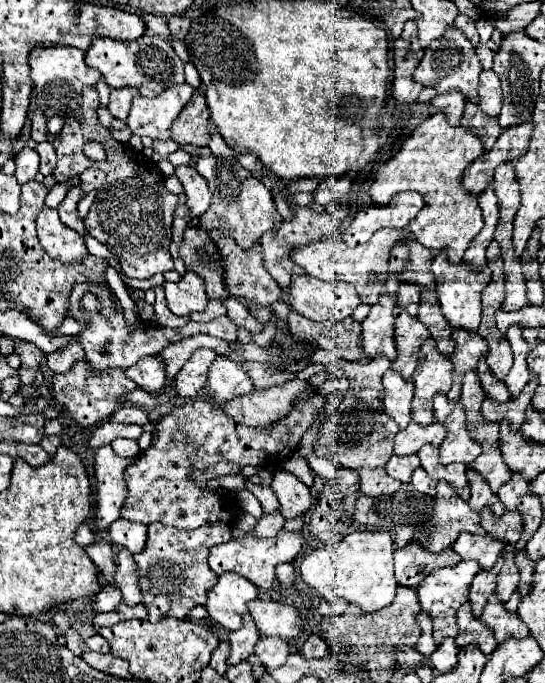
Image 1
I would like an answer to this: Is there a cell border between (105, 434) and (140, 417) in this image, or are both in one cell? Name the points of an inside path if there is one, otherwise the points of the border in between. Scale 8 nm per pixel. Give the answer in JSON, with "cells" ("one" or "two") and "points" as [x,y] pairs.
{"cells":"two","points":[[108,420],[116,423],[138,424],[142,426]]}

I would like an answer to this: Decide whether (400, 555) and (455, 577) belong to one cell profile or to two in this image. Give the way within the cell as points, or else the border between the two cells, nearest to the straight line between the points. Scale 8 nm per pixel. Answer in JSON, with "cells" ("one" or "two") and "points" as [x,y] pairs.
{"cells":"two","points":[[416,589],[417,586],[419,586],[419,584],[429,574],[432,574],[435,570],[441,568],[455,567],[458,566],[462,561]]}

